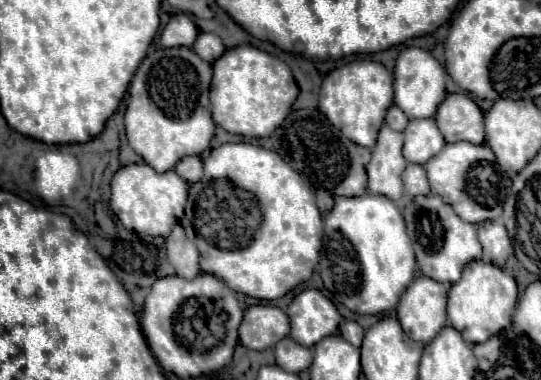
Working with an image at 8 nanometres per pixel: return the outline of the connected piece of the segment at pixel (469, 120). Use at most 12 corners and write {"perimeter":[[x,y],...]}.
{"perimeter":[[448,94],[436,112],[446,142],[484,142],[470,96]]}

